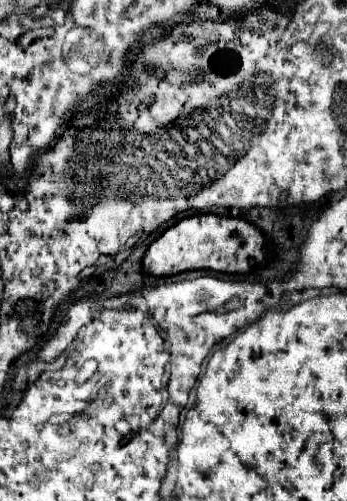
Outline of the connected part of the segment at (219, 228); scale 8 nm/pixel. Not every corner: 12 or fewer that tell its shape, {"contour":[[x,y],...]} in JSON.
{"contour":[[201,214],[145,252],[145,276],[243,274],[265,262],[261,232]]}

